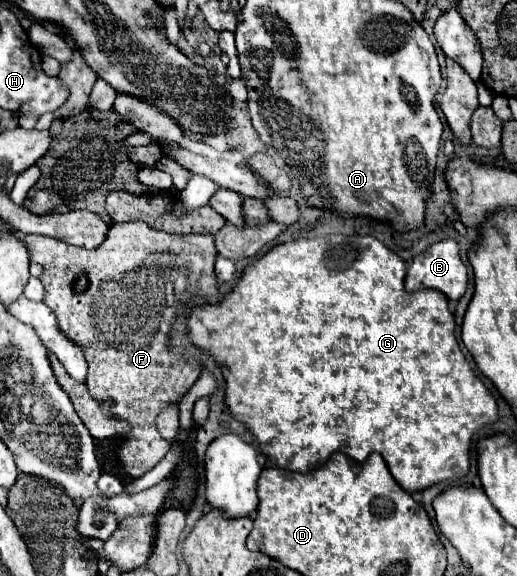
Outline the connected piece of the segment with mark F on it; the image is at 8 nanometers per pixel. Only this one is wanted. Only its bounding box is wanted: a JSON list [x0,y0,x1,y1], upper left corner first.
[19,222,219,478]

